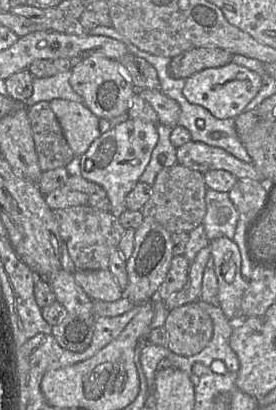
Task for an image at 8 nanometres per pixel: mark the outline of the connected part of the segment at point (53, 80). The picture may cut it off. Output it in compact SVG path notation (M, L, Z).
M70 71L58 73L51 77L33 79L33 93L24 102L27 108L40 101L50 102L53 99L69 100L84 104L84 99L70 85Z

